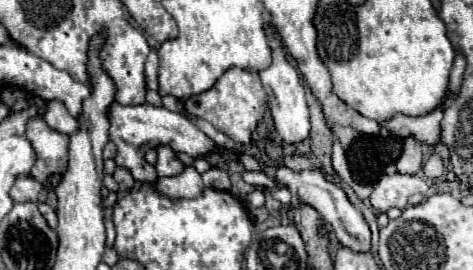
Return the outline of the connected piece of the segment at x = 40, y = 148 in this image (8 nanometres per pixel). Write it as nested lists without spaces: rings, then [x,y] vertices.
[[[40,117],[30,121],[26,127],[26,135],[38,153],[38,165],[32,169],[32,177],[38,181],[46,181],[52,173],[66,171],[66,157],[68,157],[68,137],[62,133],[54,133]]]

